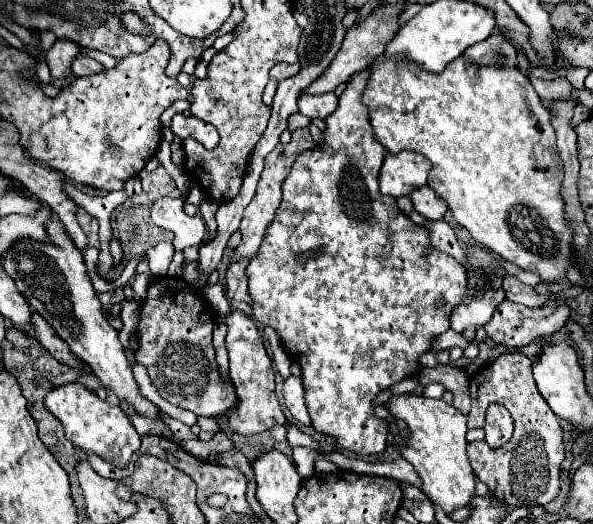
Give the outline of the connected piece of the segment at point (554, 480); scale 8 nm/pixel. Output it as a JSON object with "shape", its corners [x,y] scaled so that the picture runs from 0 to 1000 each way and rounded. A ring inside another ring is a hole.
{"shape":[[[877,672],[843,676],[833,691],[813,698],[793,721],[796,782],[789,790],[789,817],[813,817],[823,771],[847,771],[867,802],[863,836],[843,851],[826,855],[816,840],[789,847],[789,878],[803,908],[820,920],[826,939],[850,954],[860,969],[901,966],[911,958],[931,958],[944,935],[944,885],[951,878],[948,817],[931,790],[927,775],[914,760],[897,721],[897,691],[907,679],[884,679]]]}

